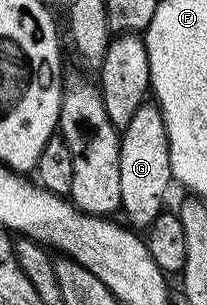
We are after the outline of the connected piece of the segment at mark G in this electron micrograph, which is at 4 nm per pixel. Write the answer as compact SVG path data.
M145 101L135 111L130 125L120 131L120 152L118 153L118 174L122 185L120 211L127 226L132 229L147 229L165 210L164 198L168 186L173 186L172 166L168 134L162 121L160 106L154 101Z

